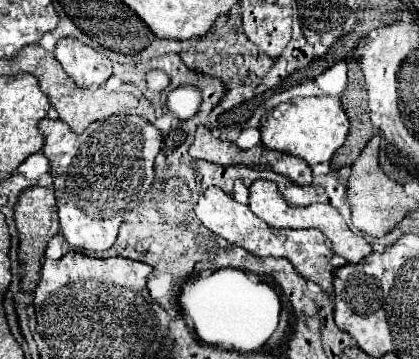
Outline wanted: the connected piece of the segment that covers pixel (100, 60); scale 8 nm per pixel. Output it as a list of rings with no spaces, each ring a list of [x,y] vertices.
[[[74,37],[60,39],[54,55],[78,87],[102,85],[112,75],[110,59]]]

